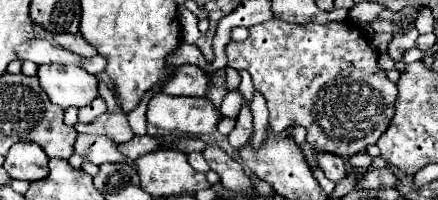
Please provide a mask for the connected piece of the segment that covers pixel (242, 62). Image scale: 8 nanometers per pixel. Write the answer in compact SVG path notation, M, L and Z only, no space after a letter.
M276 19L252 25L250 37L242 43L230 41L226 45L228 67L236 71L246 69L252 75L254 89L266 99L270 111L270 127L278 133L286 127L300 125L308 131L308 143L324 153L334 153L340 157L352 157L374 145L380 135L388 129L394 117L394 101L398 89L388 81L386 73L378 69L378 55L372 51L364 31L350 21L330 21L330 23L278 23Z

